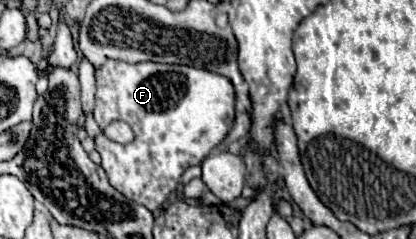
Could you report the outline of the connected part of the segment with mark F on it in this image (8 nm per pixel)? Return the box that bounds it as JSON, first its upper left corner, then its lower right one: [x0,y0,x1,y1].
[95,59,235,211]

